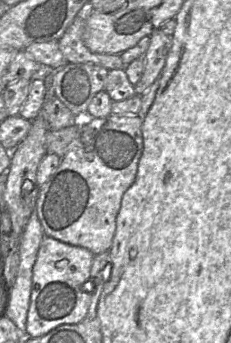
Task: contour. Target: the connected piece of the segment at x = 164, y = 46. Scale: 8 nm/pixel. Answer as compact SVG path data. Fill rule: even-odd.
M160 29L151 33L149 46L144 54L144 71L139 82L134 85L137 94L143 95L151 84L159 78L171 45L172 36L166 35Z

